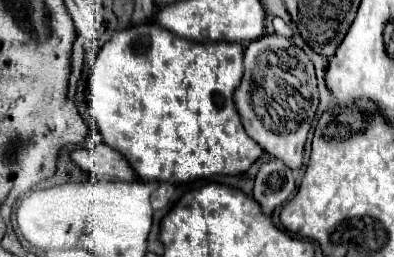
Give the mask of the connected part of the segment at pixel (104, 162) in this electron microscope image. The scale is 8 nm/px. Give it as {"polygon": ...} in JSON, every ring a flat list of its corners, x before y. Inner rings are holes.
{"polygon":[[106,144,94,146,90,150,84,150,84,148,74,150,70,152,70,160,78,168,90,172,92,176,106,176,110,180,124,180,124,182,130,182,136,178,134,170,128,166,124,156]]}

